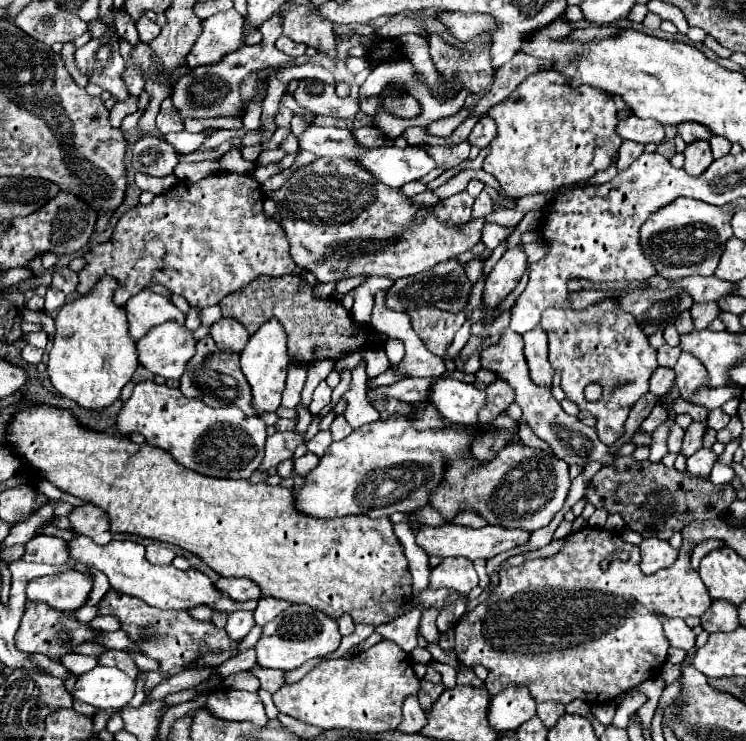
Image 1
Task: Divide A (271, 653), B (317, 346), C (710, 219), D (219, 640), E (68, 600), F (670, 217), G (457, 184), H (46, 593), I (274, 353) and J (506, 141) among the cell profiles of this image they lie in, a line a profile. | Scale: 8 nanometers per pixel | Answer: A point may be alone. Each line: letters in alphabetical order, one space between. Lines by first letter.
A
B
C F
D
E H
G
I
J

